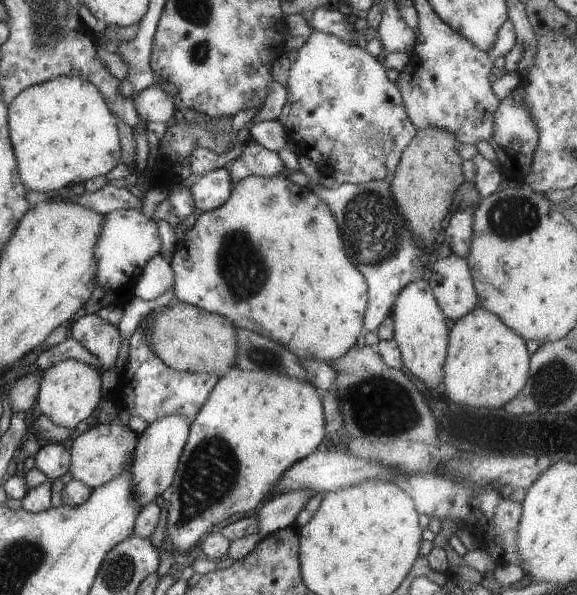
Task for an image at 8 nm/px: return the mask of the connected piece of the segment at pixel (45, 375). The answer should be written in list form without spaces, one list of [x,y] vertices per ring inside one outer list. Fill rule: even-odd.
[[[65,359],[42,372],[35,401],[40,414],[45,415],[53,424],[73,428],[83,418],[93,415],[100,397],[100,374],[96,368],[79,360]]]

